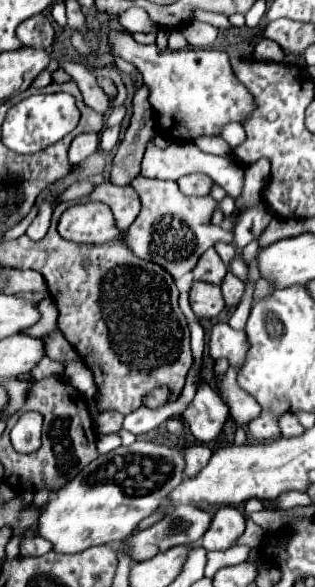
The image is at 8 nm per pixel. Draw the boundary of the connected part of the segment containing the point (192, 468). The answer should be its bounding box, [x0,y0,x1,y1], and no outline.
[184,445,212,477]

